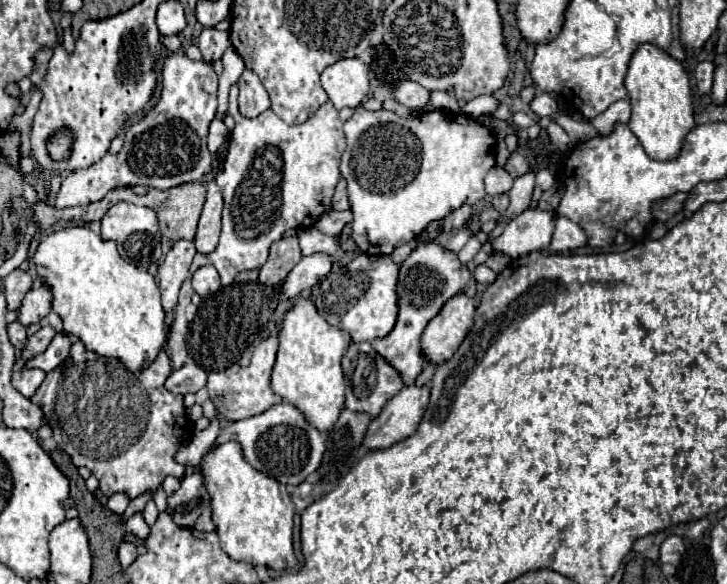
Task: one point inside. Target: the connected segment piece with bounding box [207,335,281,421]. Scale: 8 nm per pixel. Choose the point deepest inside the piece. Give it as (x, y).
(237, 393)

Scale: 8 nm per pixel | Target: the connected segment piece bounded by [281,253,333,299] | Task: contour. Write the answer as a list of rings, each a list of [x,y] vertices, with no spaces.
[[[315,253],[309,257],[303,257],[283,279],[281,283],[281,295],[285,299],[293,299],[303,291],[313,289],[325,275],[331,271],[331,257],[323,253]]]

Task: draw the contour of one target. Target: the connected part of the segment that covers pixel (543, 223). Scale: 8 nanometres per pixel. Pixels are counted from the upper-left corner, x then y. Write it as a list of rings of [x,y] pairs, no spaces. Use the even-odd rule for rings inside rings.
[[[527,209],[515,217],[507,229],[493,241],[493,249],[509,257],[523,257],[525,253],[545,251],[555,229],[555,213],[541,209]]]

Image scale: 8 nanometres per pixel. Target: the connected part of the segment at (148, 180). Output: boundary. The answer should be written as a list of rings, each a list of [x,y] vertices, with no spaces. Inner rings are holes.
[[[183,53],[167,57],[163,67],[163,91],[159,103],[135,125],[127,129],[125,145],[119,155],[107,153],[89,169],[77,169],[65,175],[53,207],[67,209],[101,201],[107,191],[125,185],[147,185],[171,189],[185,181],[201,181],[211,169],[207,149],[207,129],[217,111],[217,73],[207,61],[193,61]]]

